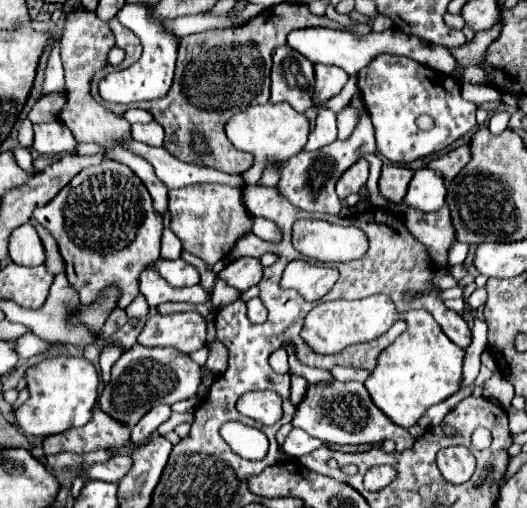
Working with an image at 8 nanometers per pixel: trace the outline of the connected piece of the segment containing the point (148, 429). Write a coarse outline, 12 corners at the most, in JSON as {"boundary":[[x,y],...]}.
{"boundary":[[170,405],[152,407],[136,423],[130,437],[132,445],[158,429],[170,415]]}

